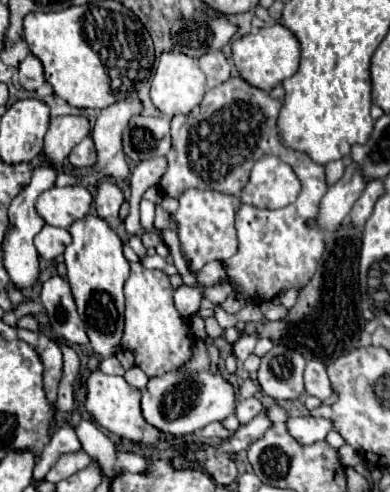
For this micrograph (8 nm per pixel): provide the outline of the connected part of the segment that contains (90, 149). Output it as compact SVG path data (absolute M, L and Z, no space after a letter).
M88 136L88 138L84 138L78 146L74 146L72 152L70 152L70 156L68 156L68 160L70 160L70 164L72 164L74 168L90 168L90 166L94 166L96 152L94 152L94 142L92 142L92 138Z

